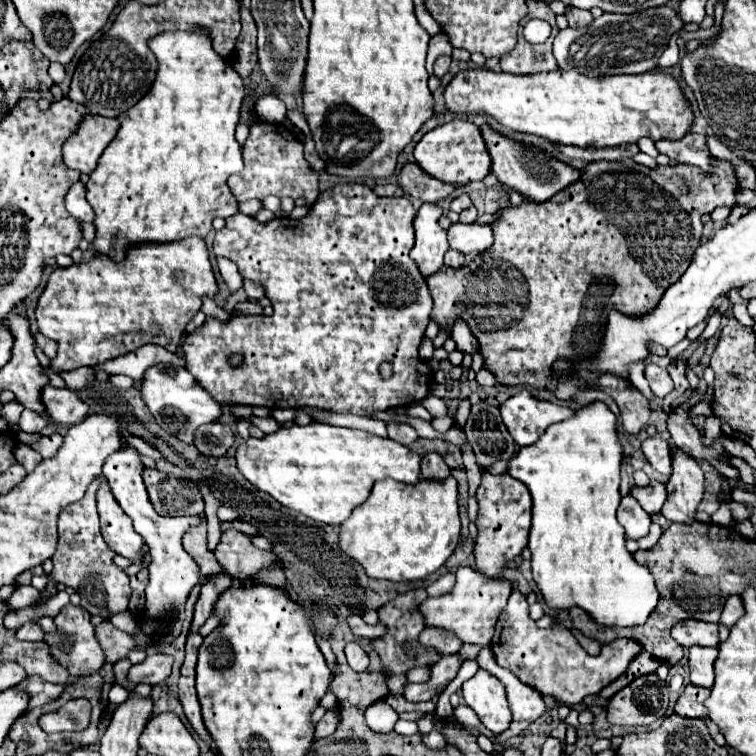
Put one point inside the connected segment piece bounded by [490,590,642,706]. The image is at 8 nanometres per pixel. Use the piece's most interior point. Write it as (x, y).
(550, 660)

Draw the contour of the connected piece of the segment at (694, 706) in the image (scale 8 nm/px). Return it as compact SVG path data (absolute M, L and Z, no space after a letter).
M688 684L684 688L684 692L680 694L678 702L676 702L676 714L686 716L686 718L704 718L708 720L708 710L704 708L704 700L710 696L708 688L698 688Z

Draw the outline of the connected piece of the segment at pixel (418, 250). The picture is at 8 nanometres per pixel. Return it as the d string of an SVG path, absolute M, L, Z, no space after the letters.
M422 204L414 218L416 244L410 256L418 264L422 276L426 278L442 268L444 254L448 250L446 230L442 230L438 224L440 216L442 208L438 204Z

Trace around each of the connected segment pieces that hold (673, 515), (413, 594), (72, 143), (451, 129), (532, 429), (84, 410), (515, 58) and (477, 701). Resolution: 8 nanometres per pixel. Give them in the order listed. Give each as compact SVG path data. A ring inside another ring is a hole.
M674 448L672 474L666 484L668 500L662 514L670 522L690 524L696 520L696 508L704 494L704 474L694 458Z
M418 588L418 590L410 590L406 594L396 596L394 600L390 600L386 606L382 606L378 610L380 622L384 622L388 626L388 634L382 636L382 638L376 638L372 642L372 646L378 650L384 666L390 672L388 688L396 696L400 696L404 692L404 686L408 684L408 680L406 680L408 670L412 670L416 666L434 666L440 660L440 652L436 648L424 648L418 640L420 632L426 628L424 618L420 618L420 610L418 610L424 600L426 600L426 590Z
M90 114L80 122L78 130L66 140L62 148L64 164L68 168L90 174L96 168L100 154L114 140L118 128L120 124L116 118L102 118Z
M452 120L424 134L414 148L414 158L422 170L450 184L460 184L456 180L484 180L490 174L492 166L492 158L486 150L480 128L468 120Z
M520 390L508 398L500 406L500 412L518 446L534 444L550 424L562 422L574 414L574 410L568 406L532 398L528 390Z
M48 384L42 390L42 402L44 402L52 422L64 424L68 428L74 424L80 424L88 416L88 404L84 400L80 400L78 394L68 388L60 390L60 388L54 388Z
M520 38L516 48L500 58L500 68L510 74L528 76L528 74L558 70L558 64L552 54L550 40L544 44L530 44Z
M478 670L476 676L464 682L462 696L490 732L502 734L508 730L512 712L504 694L504 684L498 678L486 670Z

